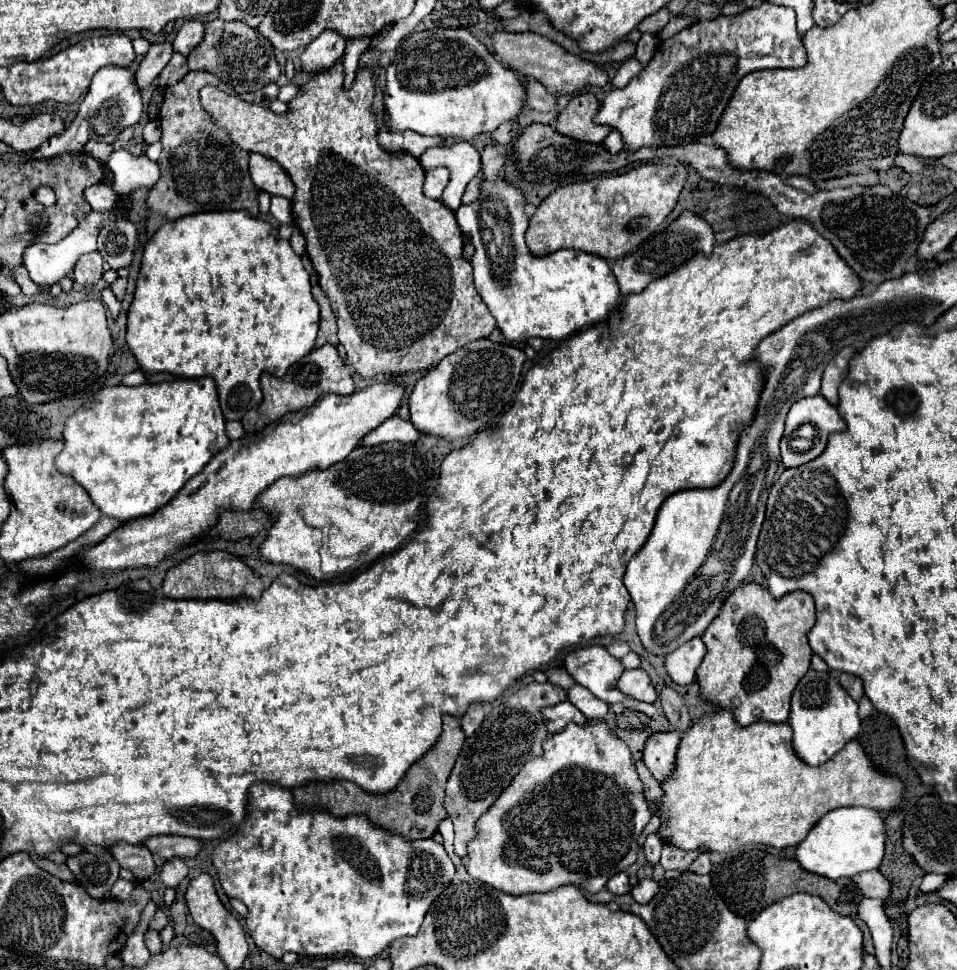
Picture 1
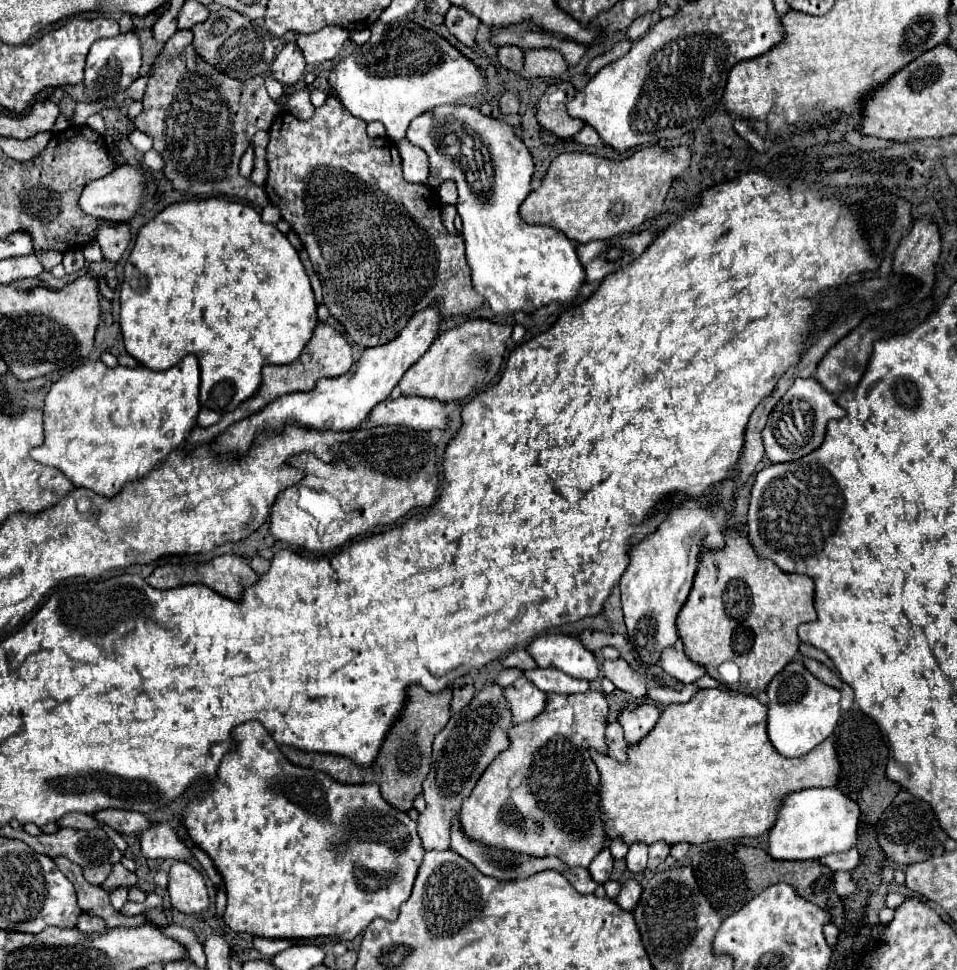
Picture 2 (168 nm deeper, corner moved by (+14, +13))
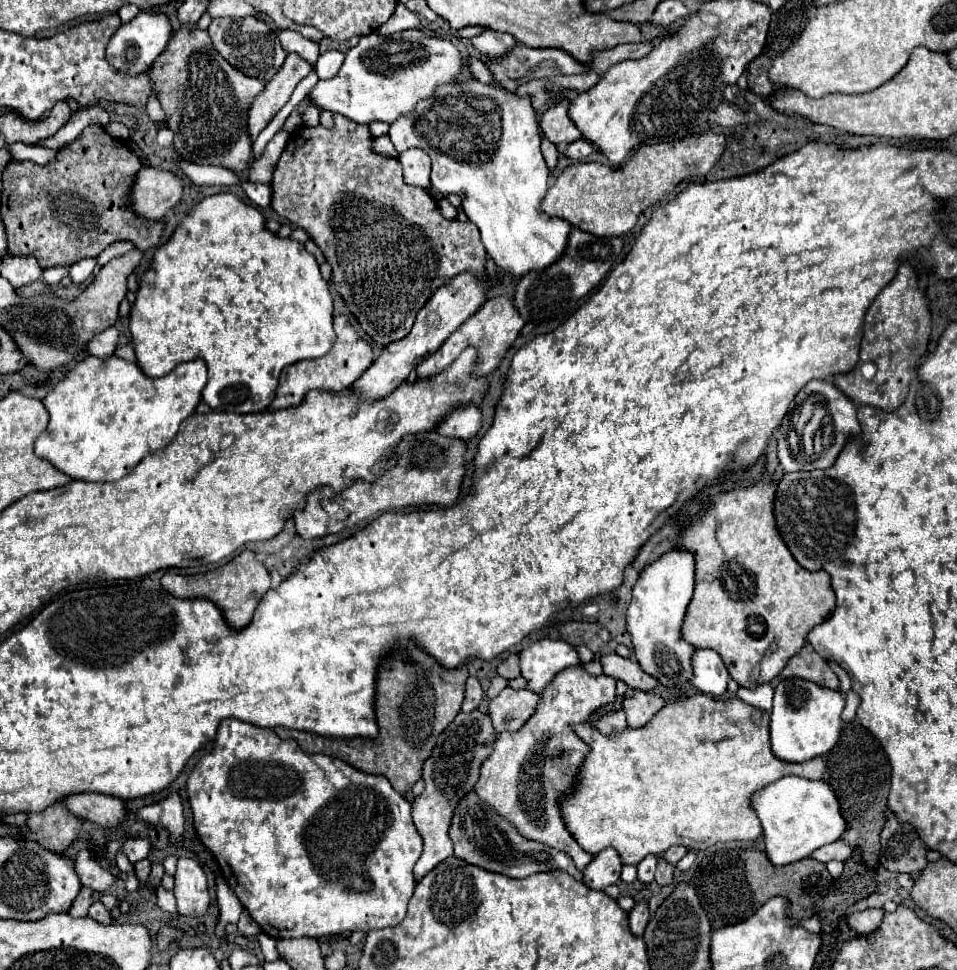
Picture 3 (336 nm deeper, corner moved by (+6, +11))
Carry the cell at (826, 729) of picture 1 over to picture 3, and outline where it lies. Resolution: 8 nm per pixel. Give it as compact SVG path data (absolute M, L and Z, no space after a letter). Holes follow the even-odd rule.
M804 679L780 681L776 685L774 707L770 711L770 737L774 755L788 763L804 763L826 755L840 737L842 709L844 699L840 691L830 691Z

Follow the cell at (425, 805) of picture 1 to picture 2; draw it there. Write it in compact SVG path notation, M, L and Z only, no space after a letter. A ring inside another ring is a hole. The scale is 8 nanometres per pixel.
M420 685L410 687L408 705L396 725L390 729L376 761L370 767L356 767L354 761L346 761L346 757L328 755L328 753L298 753L298 749L280 749L284 757L298 767L308 767L322 771L330 779L336 779L346 785L366 785L378 783L382 797L398 811L410 811L414 799L422 793L424 777L430 773L430 753L432 743L438 731L442 731L450 719L450 699L452 691L444 689L442 693L428 693Z

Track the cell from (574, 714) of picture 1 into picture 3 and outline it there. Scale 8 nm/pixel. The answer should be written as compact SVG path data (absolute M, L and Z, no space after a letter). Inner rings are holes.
M506 687L496 699L488 703L488 715L492 719L494 731L518 731L526 719L536 711L540 695L528 689L510 689Z

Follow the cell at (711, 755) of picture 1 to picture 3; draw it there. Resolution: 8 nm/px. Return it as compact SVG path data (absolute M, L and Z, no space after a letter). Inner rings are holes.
M696 693L694 697L686 699L686 701L674 701L664 705L658 715L654 715L654 719L650 719L644 727L626 727L620 733L614 735L602 735L592 723L582 723L582 725L574 725L574 731L578 733L578 737L590 747L590 753L586 755L586 759L582 761L582 769L578 769L578 777L574 781L574 791L562 795L562 799L558 801L560 811L562 811L562 821L566 825L566 829L572 833L572 837L578 841L578 845L588 851L590 855L598 855L600 851L604 851L606 847L614 847L622 859L622 863L626 865L638 865L646 855L660 855L662 851L666 851L672 845L684 845L688 849L708 849L718 841L754 841L758 839L758 835L762 835L762 827L758 823L758 817L754 815L754 811L750 811L750 795L762 787L766 787L768 783L774 783L786 775L798 775L798 777L810 777L810 779L822 779L826 773L826 763L822 761L822 757L818 759L810 759L806 763L786 763L774 757L774 753L770 751L770 735L768 735L768 723L770 723L770 715L762 709L756 709L748 703L744 703L742 699L712 699L710 695L704 693Z

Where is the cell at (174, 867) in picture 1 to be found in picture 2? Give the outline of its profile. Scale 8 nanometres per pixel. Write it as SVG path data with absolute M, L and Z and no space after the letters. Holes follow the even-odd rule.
M156 823L152 825L152 829L148 829L146 833L140 833L140 849L142 855L146 859L188 859L192 853L186 849L186 845L178 839L178 835L172 831L170 825L166 823Z

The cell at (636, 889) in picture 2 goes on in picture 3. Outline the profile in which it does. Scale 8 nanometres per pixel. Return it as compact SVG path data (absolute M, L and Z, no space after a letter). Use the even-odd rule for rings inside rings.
M640 901L634 905L634 909L628 913L630 915L630 931L638 937L642 937L648 921L650 921L650 911L648 911L648 905L646 901Z

